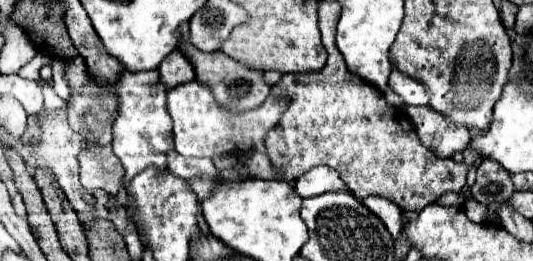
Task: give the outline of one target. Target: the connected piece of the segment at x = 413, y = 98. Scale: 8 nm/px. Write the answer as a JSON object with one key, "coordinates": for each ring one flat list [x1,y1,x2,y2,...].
{"coordinates":[[393,68,391,76,389,76,389,86,393,88,395,94,401,96,401,100,405,104,413,104,413,106,423,106,427,102,427,94,425,94,425,88,415,82,413,78,401,74,399,70]]}

